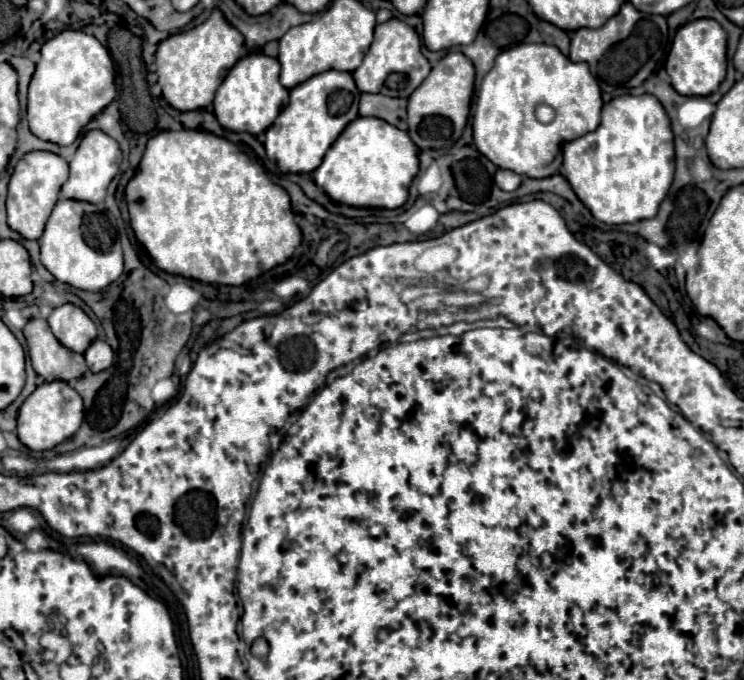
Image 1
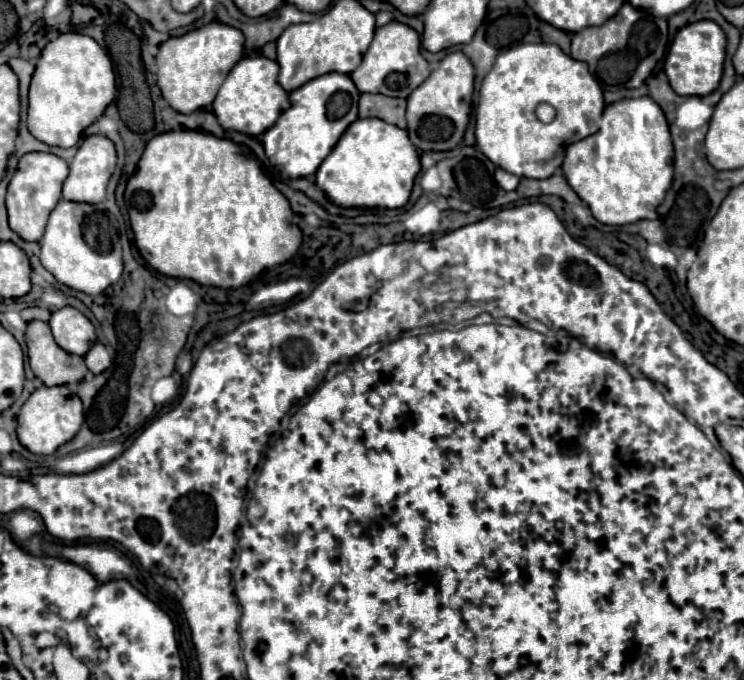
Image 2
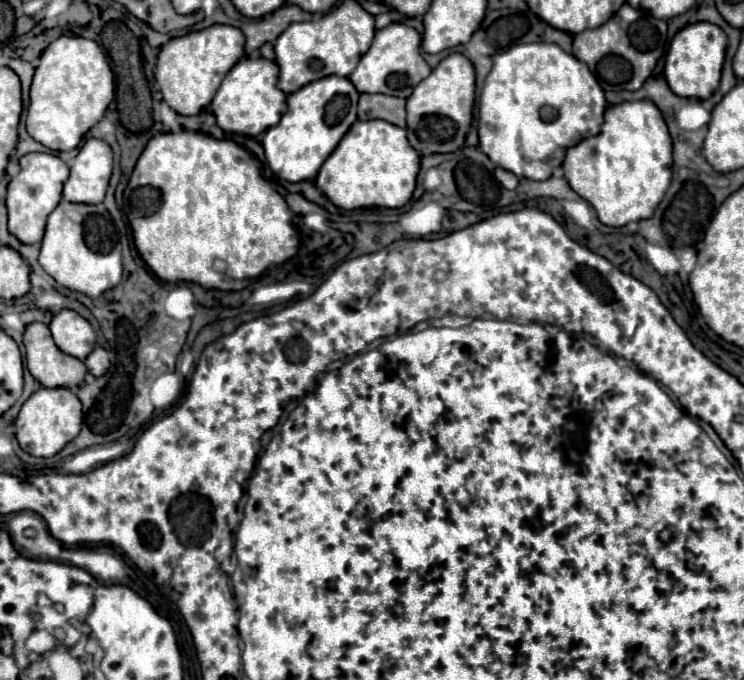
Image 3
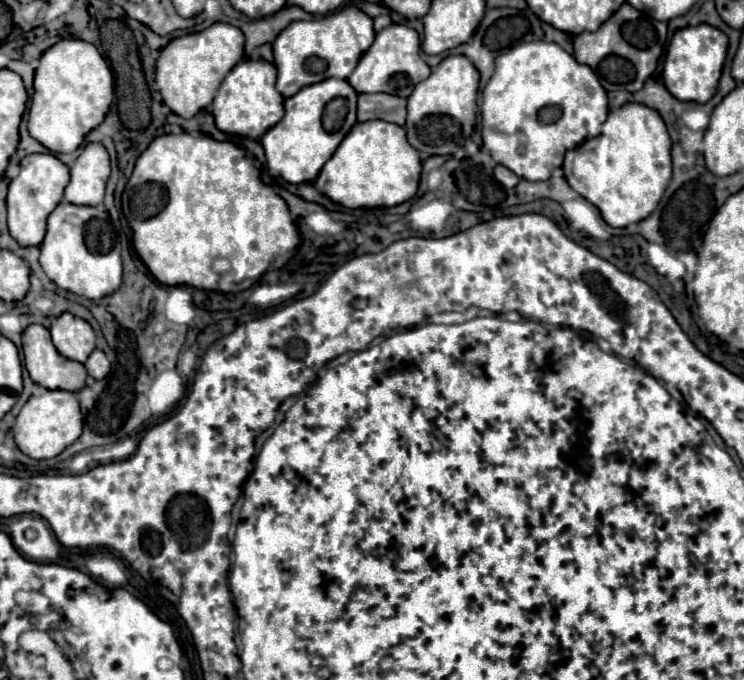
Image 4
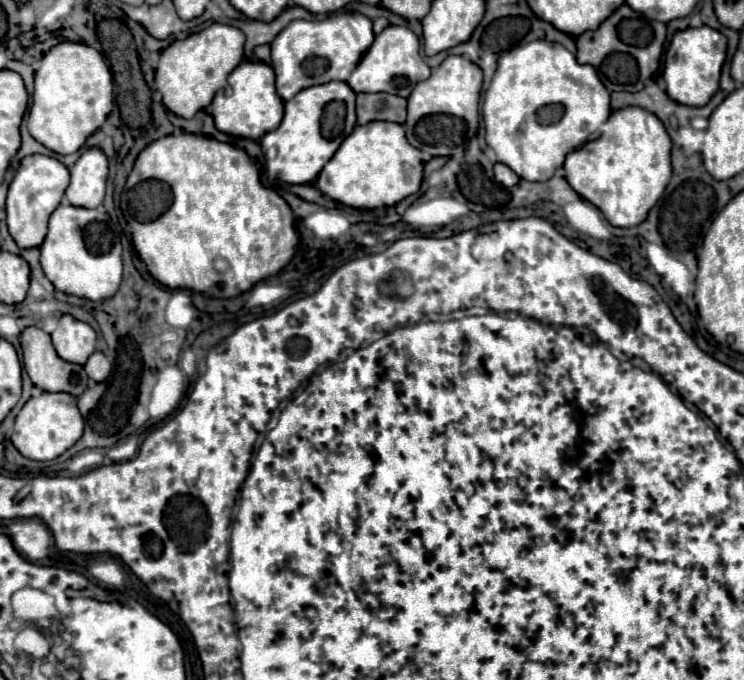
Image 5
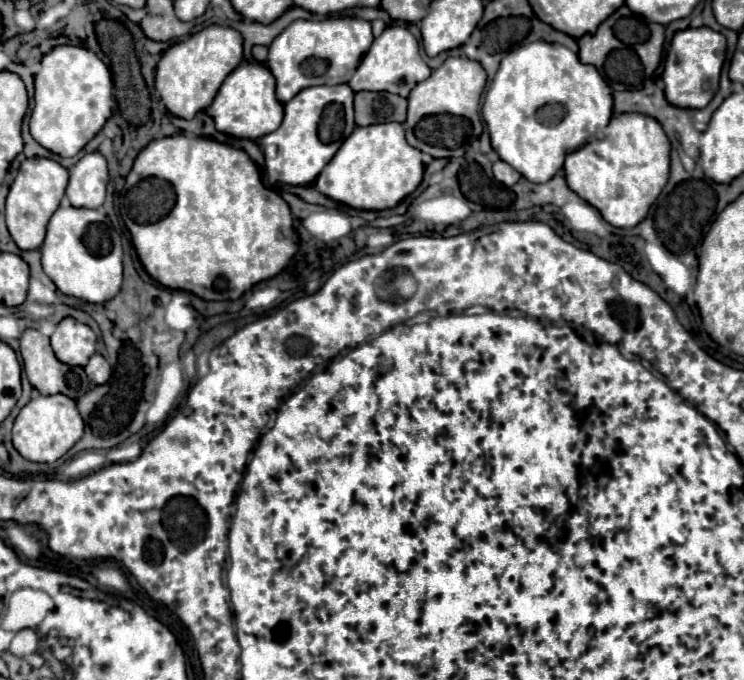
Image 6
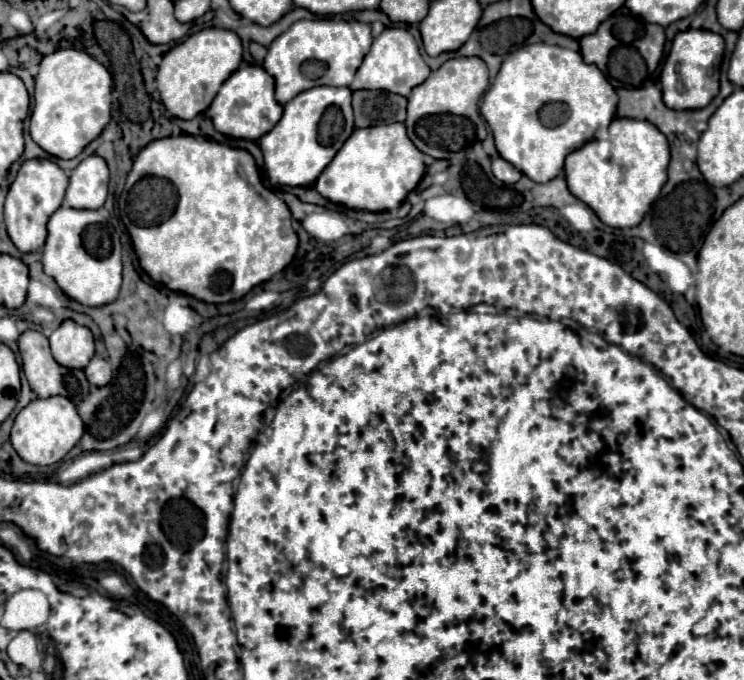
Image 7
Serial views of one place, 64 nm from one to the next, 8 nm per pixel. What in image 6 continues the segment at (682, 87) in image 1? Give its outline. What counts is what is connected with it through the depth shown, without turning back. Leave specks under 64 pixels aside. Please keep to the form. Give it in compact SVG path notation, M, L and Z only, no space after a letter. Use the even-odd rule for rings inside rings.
M686 28L674 34L670 50L664 60L662 80L666 86L666 98L680 108L704 108L718 90L720 68L726 56L726 38L712 28Z

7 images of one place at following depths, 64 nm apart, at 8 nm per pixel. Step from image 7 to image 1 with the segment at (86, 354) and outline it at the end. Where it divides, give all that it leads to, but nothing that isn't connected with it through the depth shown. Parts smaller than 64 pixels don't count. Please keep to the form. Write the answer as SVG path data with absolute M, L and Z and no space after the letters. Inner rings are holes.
M74 304L54 308L48 324L60 344L74 352L84 352L96 340L96 324L82 308Z

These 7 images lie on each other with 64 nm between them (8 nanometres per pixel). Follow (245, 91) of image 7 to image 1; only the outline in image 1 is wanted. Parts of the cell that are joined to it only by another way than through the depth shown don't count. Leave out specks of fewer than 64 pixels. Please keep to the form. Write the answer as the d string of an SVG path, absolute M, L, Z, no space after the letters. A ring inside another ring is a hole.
M262 52L240 58L220 84L214 98L214 114L218 122L232 132L248 132L258 136L272 126L274 118L288 104L288 90L278 80L280 62Z

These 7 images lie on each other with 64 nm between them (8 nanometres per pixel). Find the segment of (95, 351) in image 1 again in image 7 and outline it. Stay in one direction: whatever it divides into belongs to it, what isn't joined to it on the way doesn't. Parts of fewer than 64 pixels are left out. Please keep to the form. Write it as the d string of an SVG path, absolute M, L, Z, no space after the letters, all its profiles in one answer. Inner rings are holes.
M94 356L94 358L90 360L90 364L84 368L84 372L86 372L88 382L94 384L94 386L104 386L104 384L108 384L108 380L112 378L112 368L110 368L110 364L108 364L104 358L100 358L100 356Z

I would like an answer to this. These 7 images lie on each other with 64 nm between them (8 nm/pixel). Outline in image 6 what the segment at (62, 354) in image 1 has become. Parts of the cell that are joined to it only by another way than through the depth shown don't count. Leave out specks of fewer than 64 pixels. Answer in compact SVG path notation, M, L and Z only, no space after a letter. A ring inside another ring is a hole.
M36 328L24 330L24 334L20 338L20 354L22 354L22 360L24 360L26 376L28 376L30 384L40 394L66 394L66 396L76 400L90 388L88 380L84 382L84 378L74 372L74 366L68 366L68 364L64 364L56 358L56 354L52 352L52 346L50 346L50 338L44 336L42 332L38 332ZM72 380L76 380L76 382L72 382Z

